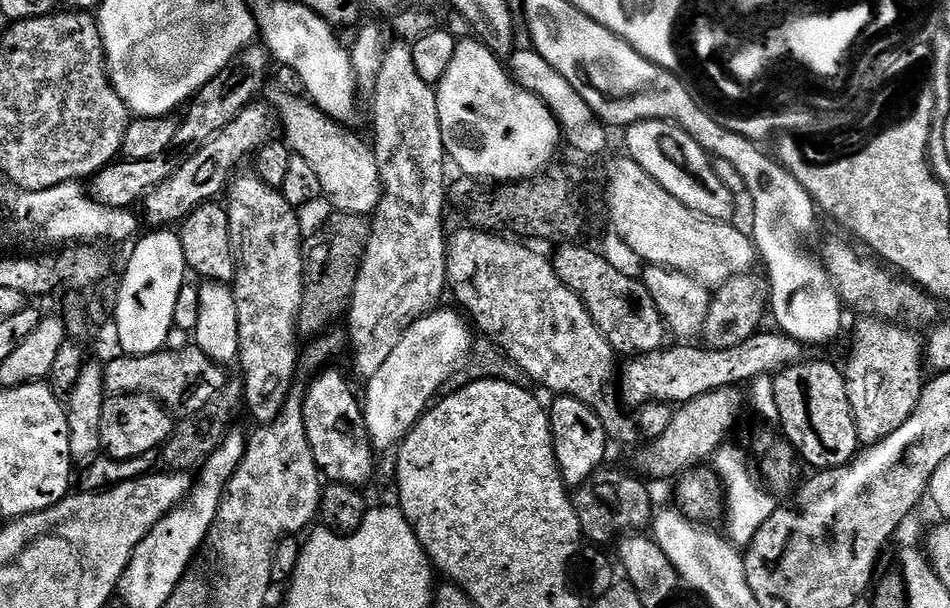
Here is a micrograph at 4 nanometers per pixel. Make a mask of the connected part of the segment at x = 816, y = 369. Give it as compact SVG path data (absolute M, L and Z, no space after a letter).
M805 362L791 365L791 374L802 381L812 428L827 447L827 450L816 450L808 466L821 470L846 465L858 454L860 441L857 438L855 418L848 402L844 373L840 366L836 367L830 362Z

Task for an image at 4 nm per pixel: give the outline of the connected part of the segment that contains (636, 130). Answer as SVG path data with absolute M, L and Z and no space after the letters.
M667 121L633 124L625 134L627 155L680 203L710 220L725 222L734 218L736 196L716 176L709 154L679 125Z

